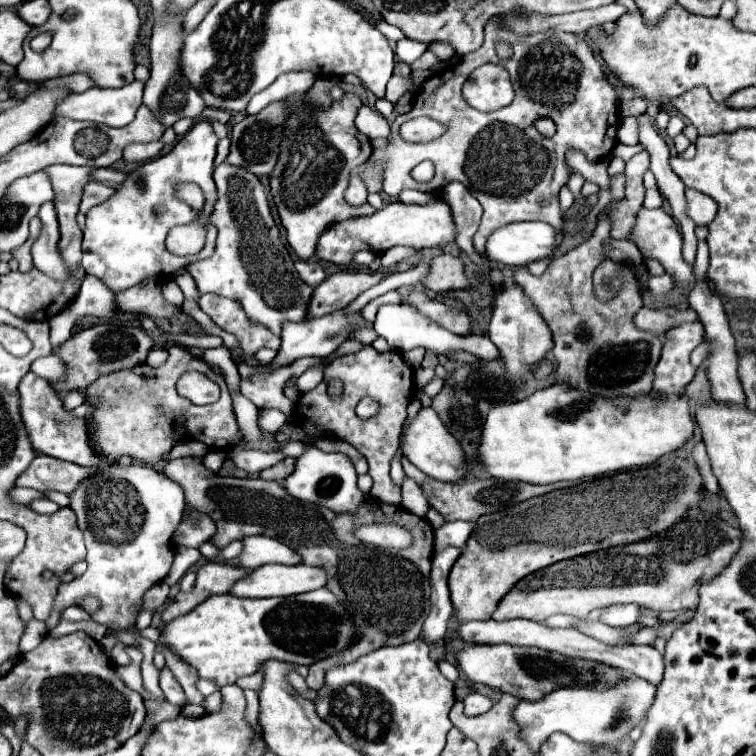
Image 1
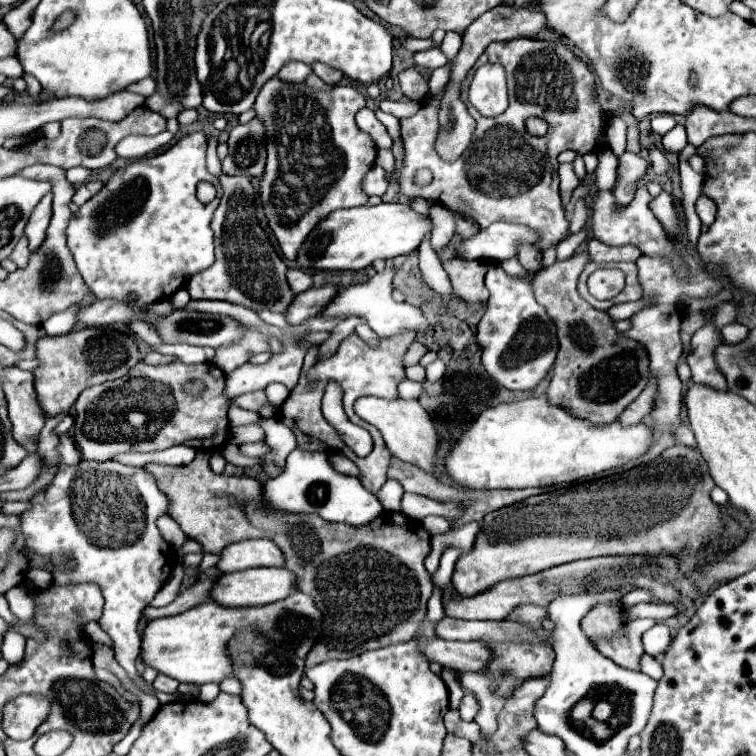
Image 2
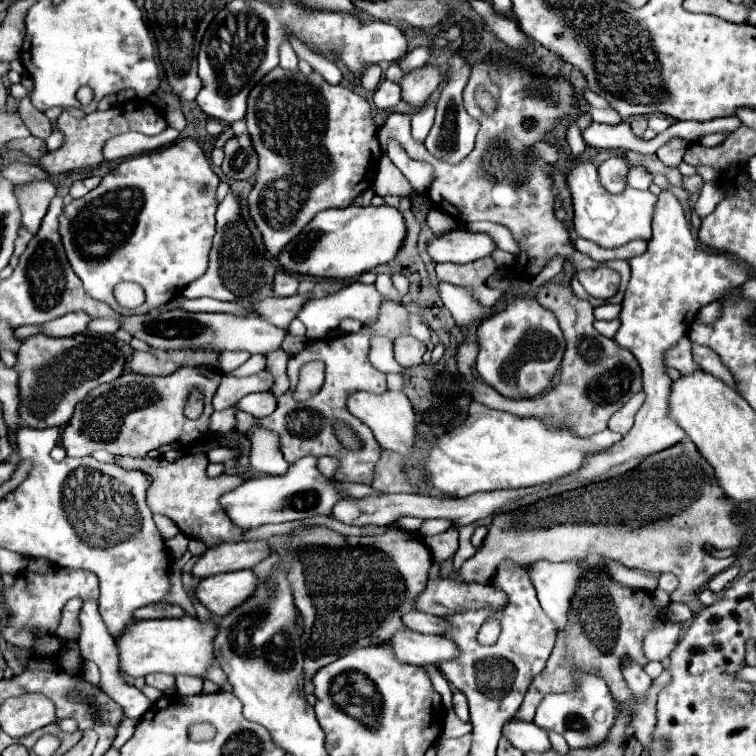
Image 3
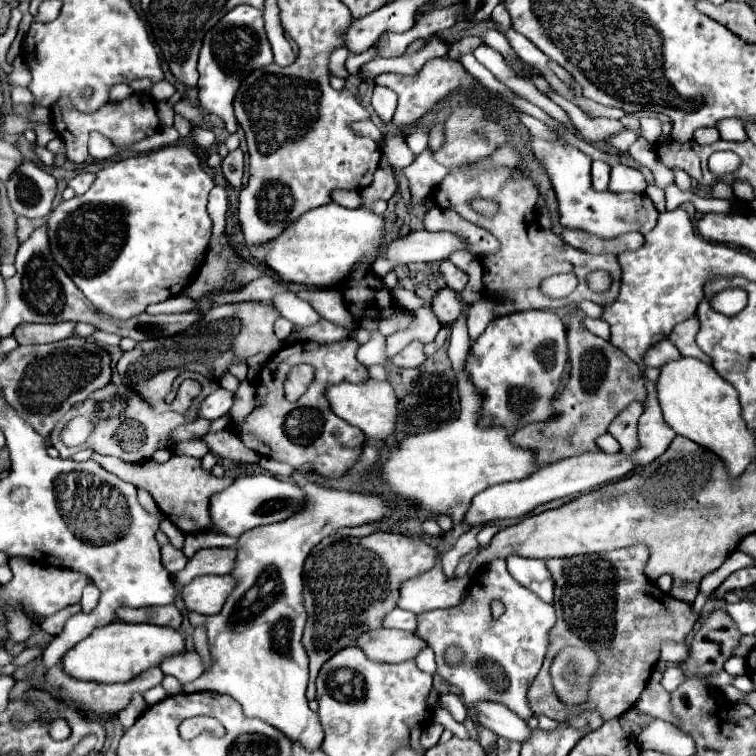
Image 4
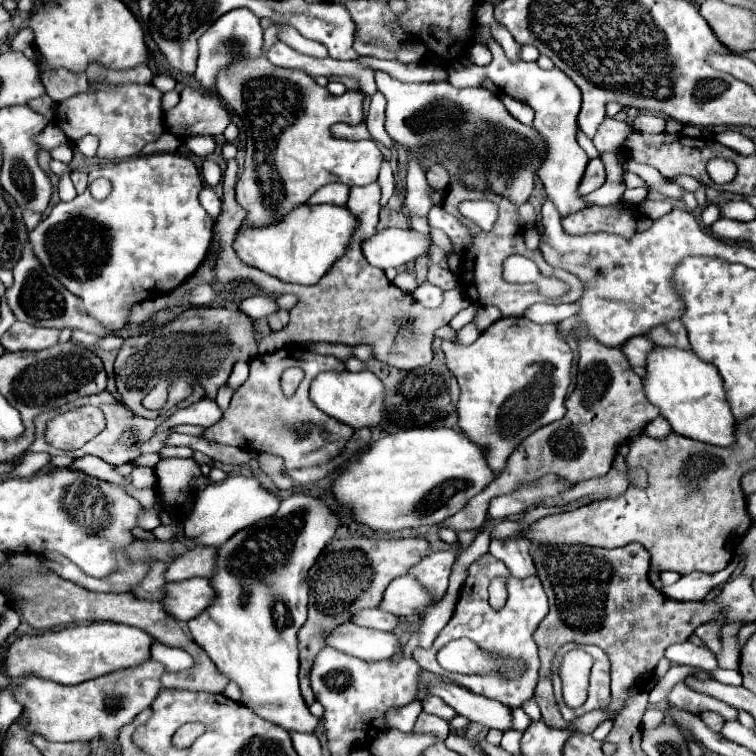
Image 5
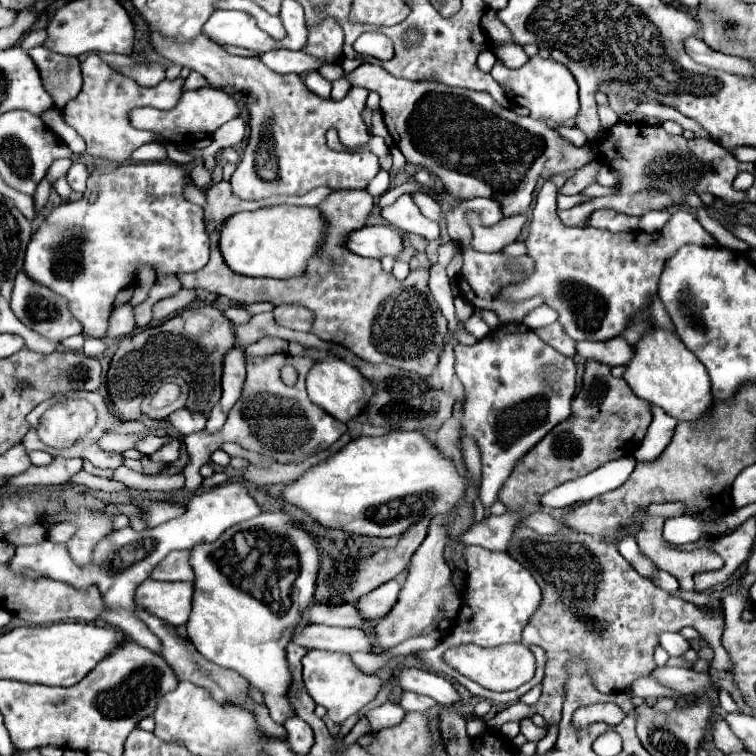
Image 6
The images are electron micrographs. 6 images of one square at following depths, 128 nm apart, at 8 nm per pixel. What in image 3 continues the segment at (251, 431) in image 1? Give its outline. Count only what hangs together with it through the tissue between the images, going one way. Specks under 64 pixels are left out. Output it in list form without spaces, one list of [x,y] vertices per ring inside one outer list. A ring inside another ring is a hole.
[[[214,446],[214,448],[210,448],[208,458],[210,458],[210,462],[224,462],[224,460],[236,458],[236,452],[226,446]]]

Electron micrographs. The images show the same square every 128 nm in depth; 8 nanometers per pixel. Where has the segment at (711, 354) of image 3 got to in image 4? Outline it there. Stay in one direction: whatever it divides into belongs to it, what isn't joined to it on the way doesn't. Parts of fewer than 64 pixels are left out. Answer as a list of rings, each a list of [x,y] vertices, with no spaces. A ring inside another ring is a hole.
[[[692,316],[692,320],[686,320],[686,322],[678,324],[678,326],[674,328],[672,336],[668,336],[668,338],[680,348],[680,352],[682,352],[684,356],[692,356],[692,358],[698,358],[698,360],[702,360],[702,362],[706,362],[706,364],[712,364],[712,360],[710,360],[710,358],[698,348],[698,344],[694,342],[696,330],[698,330],[698,320],[696,320],[696,316]]]

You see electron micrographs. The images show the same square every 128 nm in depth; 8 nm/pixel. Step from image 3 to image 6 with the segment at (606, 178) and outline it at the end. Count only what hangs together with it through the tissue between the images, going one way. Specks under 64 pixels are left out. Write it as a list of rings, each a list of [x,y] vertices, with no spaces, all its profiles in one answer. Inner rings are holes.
[[[594,159],[586,164],[586,166],[582,166],[580,170],[576,170],[574,178],[568,180],[568,184],[564,184],[564,188],[560,192],[562,194],[580,194],[586,186],[590,186],[590,184],[596,182],[596,176],[598,176],[601,167],[602,164],[599,159]]]

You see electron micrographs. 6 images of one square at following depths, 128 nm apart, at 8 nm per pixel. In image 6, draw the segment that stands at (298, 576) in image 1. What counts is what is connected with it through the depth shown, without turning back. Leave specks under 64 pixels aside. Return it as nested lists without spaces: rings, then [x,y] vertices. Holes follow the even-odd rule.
[[[146,580],[136,590],[136,606],[152,612],[172,626],[182,626],[190,618],[194,582]]]

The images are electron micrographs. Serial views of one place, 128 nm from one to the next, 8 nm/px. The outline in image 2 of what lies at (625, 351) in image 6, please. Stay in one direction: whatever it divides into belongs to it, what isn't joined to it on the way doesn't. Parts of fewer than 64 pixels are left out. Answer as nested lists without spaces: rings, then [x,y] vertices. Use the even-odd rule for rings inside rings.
[[[714,324],[702,326],[692,336],[692,348],[686,356],[686,362],[692,368],[692,380],[696,384],[706,384],[716,390],[728,390],[728,382],[714,360],[714,348],[720,344],[722,340],[716,326]]]

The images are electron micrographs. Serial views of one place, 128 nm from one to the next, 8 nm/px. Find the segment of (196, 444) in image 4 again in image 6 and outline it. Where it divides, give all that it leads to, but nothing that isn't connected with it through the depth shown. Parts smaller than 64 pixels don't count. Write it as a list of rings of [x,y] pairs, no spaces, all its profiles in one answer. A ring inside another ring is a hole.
[[[170,442],[170,444],[162,446],[160,450],[156,450],[156,452],[152,454],[152,460],[156,460],[156,462],[162,462],[162,464],[170,464],[170,462],[178,460],[178,456],[180,456],[180,446],[182,446],[182,444]]]

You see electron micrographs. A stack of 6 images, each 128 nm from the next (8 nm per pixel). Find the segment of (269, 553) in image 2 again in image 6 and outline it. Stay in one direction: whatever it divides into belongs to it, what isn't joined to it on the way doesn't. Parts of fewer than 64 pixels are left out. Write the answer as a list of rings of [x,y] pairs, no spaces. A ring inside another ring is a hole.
[[[190,550],[172,552],[168,554],[152,572],[152,580],[166,580],[166,582],[188,582],[194,580],[194,570],[190,566]]]

